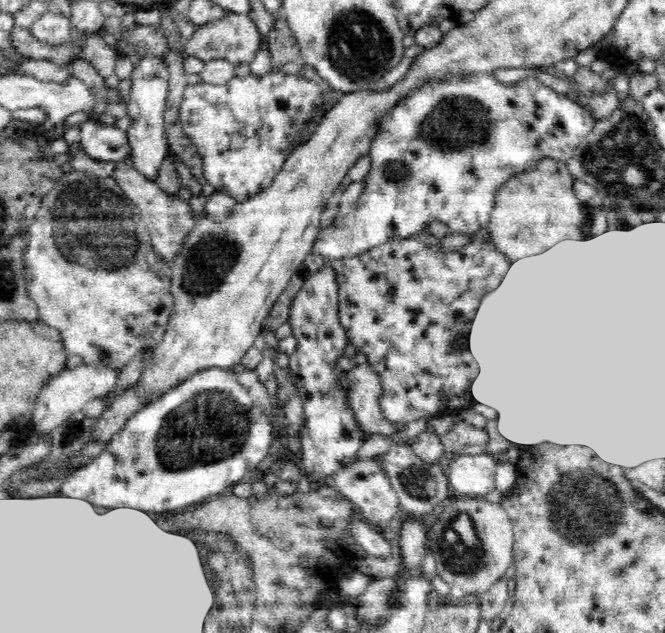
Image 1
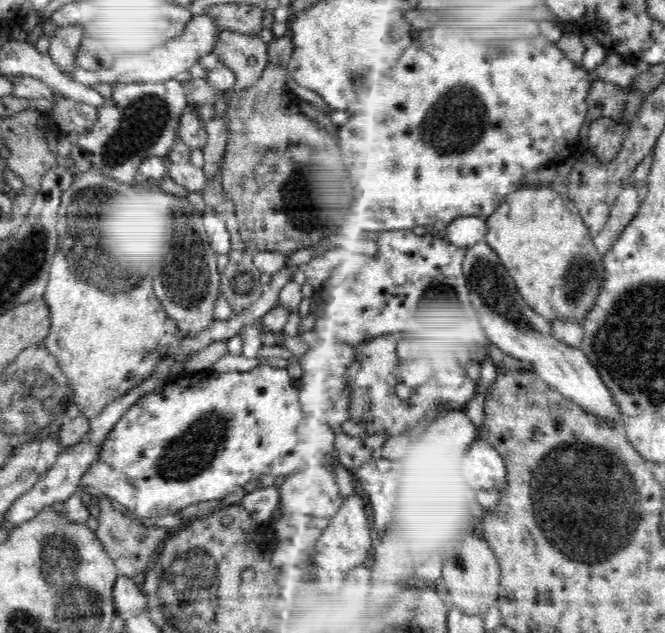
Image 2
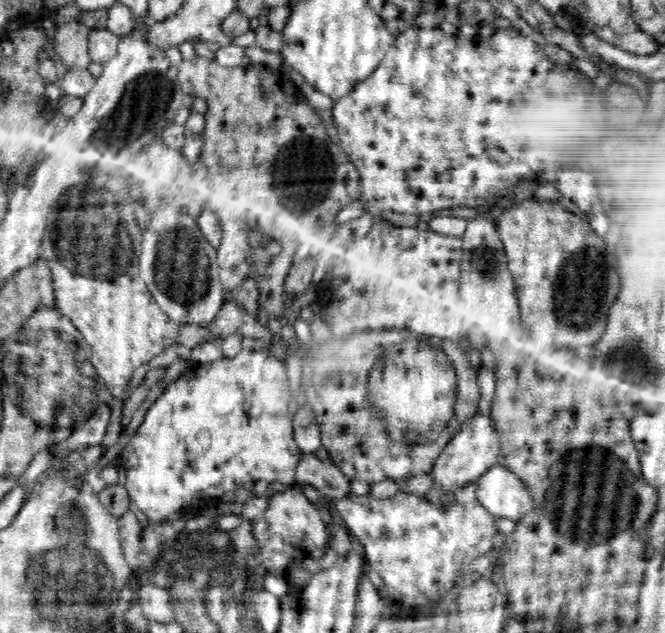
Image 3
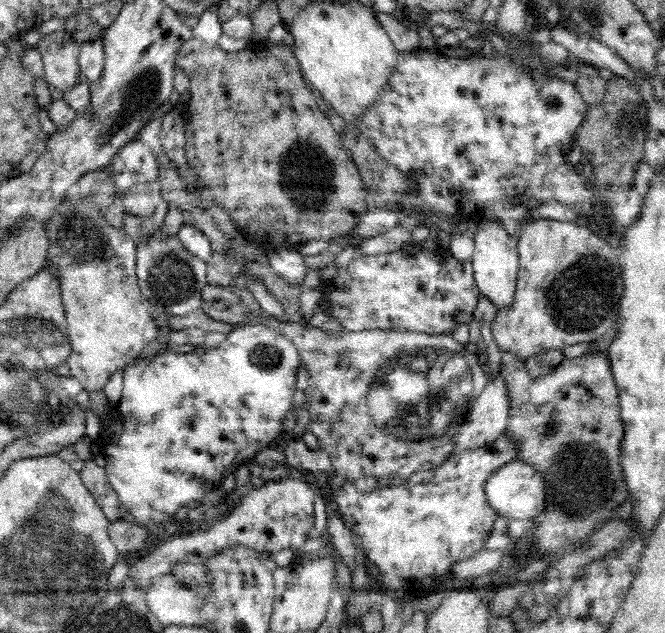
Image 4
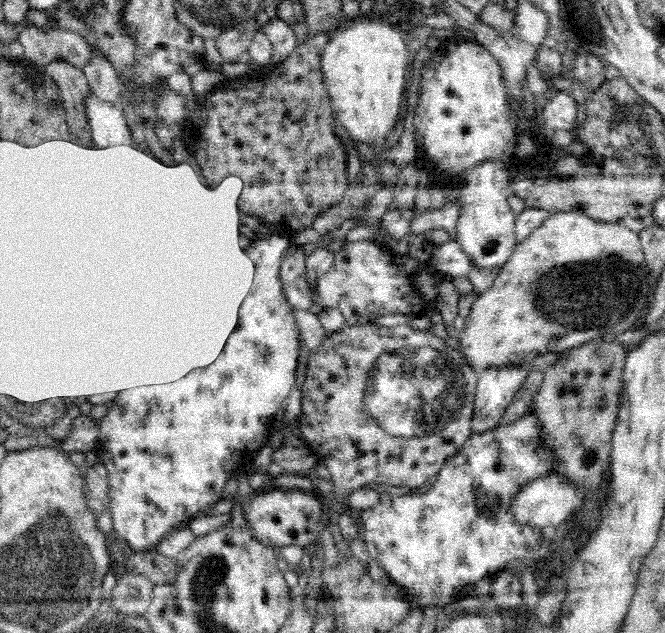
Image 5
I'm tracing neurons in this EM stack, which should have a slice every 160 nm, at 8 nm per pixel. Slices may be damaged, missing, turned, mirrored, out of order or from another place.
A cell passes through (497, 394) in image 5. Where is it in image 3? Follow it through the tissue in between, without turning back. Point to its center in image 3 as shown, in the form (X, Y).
(476, 448)

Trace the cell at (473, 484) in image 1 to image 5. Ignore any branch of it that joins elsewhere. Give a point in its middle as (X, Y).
(551, 500)

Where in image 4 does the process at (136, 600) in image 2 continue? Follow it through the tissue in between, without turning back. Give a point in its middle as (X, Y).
(244, 595)

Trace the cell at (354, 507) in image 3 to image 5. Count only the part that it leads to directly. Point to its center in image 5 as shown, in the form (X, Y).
(460, 530)

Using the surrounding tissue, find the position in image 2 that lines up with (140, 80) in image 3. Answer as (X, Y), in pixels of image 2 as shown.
(138, 95)

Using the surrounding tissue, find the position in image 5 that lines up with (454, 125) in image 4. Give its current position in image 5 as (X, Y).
(455, 115)

